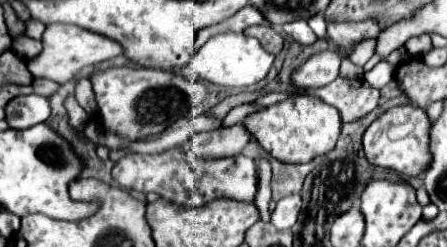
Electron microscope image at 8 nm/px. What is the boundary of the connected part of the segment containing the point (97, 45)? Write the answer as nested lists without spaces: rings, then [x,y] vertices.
[[[49,24],[41,42],[43,42],[41,54],[35,56],[33,60],[27,60],[29,72],[35,78],[49,78],[49,80],[55,80],[59,84],[65,84],[65,82],[77,78],[77,74],[85,66],[93,66],[93,64],[99,64],[103,60],[123,56],[123,46],[119,42],[115,42],[107,36],[95,34],[91,30],[73,26],[73,24]]]

